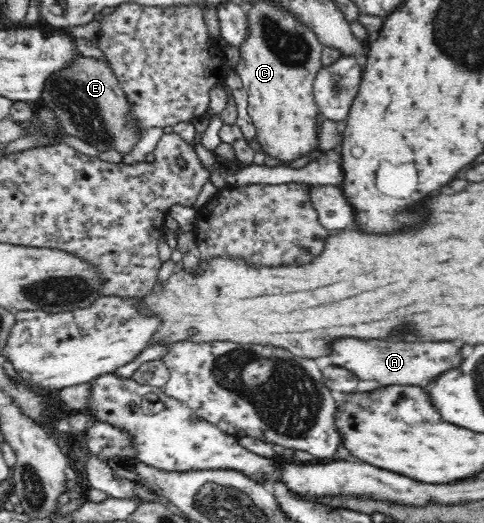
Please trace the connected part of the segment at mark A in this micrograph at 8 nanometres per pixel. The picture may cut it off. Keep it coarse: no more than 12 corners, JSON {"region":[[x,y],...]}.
{"region":[[337,340],[329,358],[361,380],[427,386],[457,368],[449,342]]}

